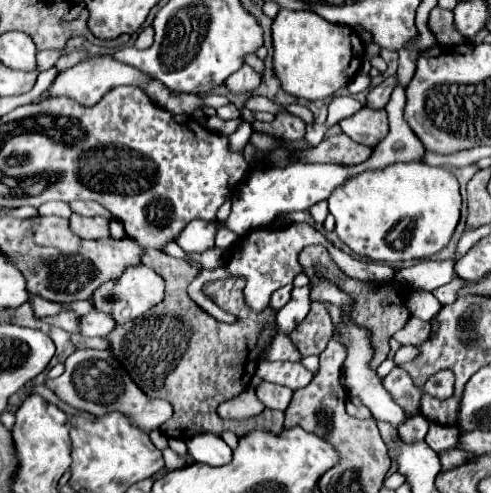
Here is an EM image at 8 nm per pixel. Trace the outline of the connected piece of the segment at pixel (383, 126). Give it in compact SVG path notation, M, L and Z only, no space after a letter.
M363 106L357 114L341 120L339 126L349 138L353 138L355 142L361 142L365 146L377 146L377 142L383 140L389 132L387 112L369 110L367 106Z

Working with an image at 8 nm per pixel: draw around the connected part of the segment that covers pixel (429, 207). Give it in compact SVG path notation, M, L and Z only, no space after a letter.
M397 162L381 170L367 170L345 184L337 186L329 196L329 210L335 216L335 232L355 254L377 262L405 262L429 258L443 250L461 218L461 192L459 182L447 168L427 166L425 162Z

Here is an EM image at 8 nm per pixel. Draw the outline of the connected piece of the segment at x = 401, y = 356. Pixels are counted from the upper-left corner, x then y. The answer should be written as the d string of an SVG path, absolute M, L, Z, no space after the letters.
M401 346L397 352L395 352L395 362L397 364L403 364L403 362L407 362L407 360L413 360L417 356L417 348L415 346Z

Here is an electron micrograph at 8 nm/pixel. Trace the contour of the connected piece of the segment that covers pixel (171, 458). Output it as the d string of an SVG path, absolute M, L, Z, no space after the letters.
M169 447L162 451L163 458L165 461L166 469L169 472L173 470L177 470L179 468L183 468L183 466L194 463L193 459L186 453L184 456L179 456L175 452L172 451Z

